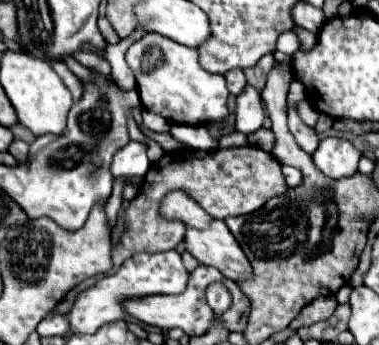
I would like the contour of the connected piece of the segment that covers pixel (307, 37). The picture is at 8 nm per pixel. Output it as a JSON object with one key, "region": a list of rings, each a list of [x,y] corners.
{"region":[[[295,27],[293,31],[295,31],[295,33],[297,33],[297,37],[299,37],[301,51],[309,51],[309,49],[315,45],[315,41],[317,41],[317,35],[315,35],[315,33],[305,31],[305,29],[301,29],[301,27]]]}

